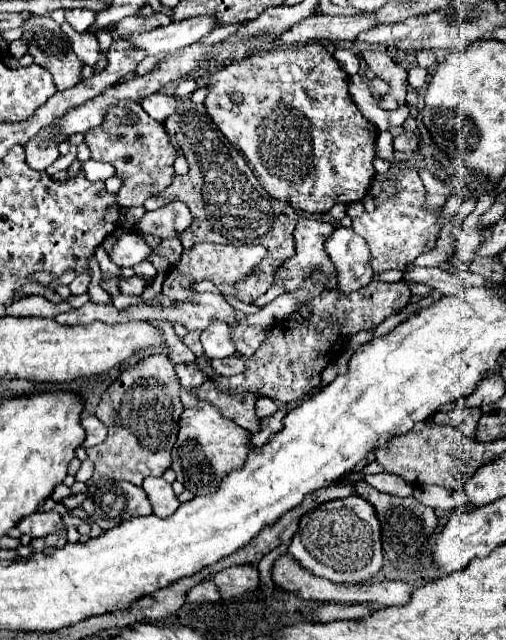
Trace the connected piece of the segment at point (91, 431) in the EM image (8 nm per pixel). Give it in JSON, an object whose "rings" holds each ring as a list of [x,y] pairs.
{"rings":[[[85,417],[85,419],[81,419],[81,425],[83,425],[85,433],[87,433],[87,437],[83,441],[85,449],[101,443],[107,437],[107,427],[97,417]]]}

